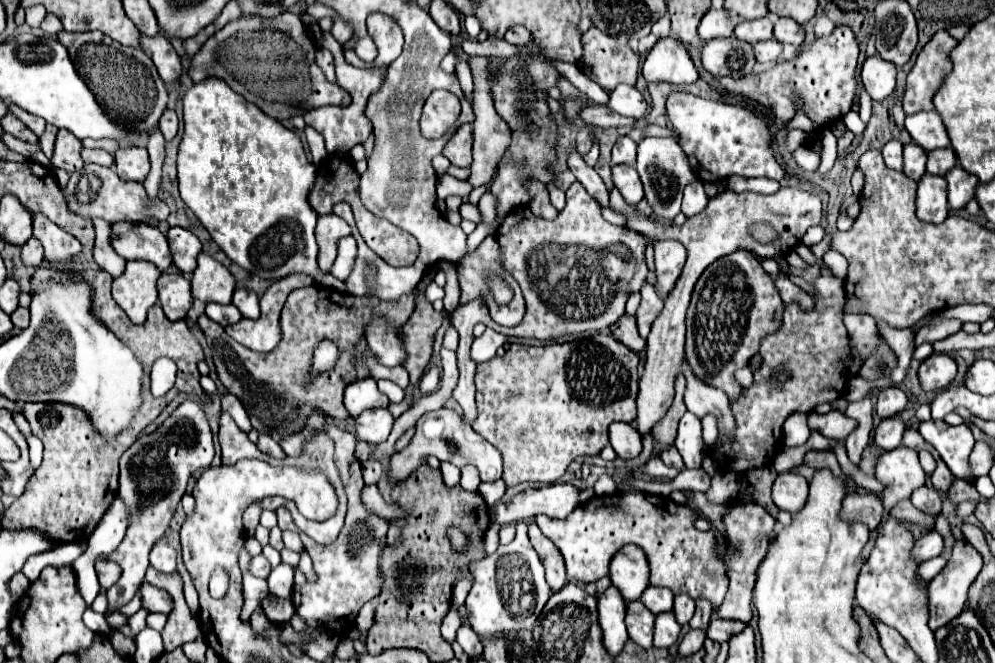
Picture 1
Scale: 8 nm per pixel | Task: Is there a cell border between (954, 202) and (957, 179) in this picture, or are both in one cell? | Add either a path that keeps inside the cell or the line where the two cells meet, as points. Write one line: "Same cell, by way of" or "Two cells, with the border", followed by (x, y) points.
Same cell, by way of (951, 186)

